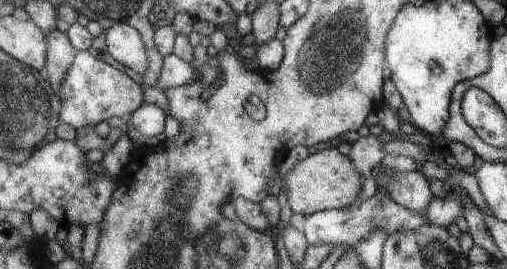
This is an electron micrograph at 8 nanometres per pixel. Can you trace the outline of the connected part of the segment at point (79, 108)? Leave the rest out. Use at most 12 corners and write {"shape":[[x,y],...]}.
{"shape":[[79,51],[61,96],[62,122],[126,117],[143,86]]}

